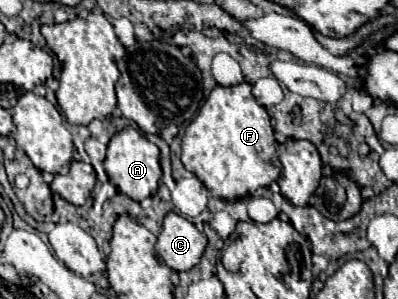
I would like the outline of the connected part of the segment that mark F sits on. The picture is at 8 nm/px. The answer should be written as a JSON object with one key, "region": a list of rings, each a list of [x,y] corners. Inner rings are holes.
{"region":[[[240,83],[234,87],[214,87],[198,117],[188,125],[182,139],[182,163],[188,171],[192,171],[212,193],[216,199],[240,199],[250,197],[260,187],[268,187],[272,181],[280,177],[282,163],[276,155],[276,139],[274,129],[270,125],[268,111],[254,99],[252,87],[248,83]]]}

